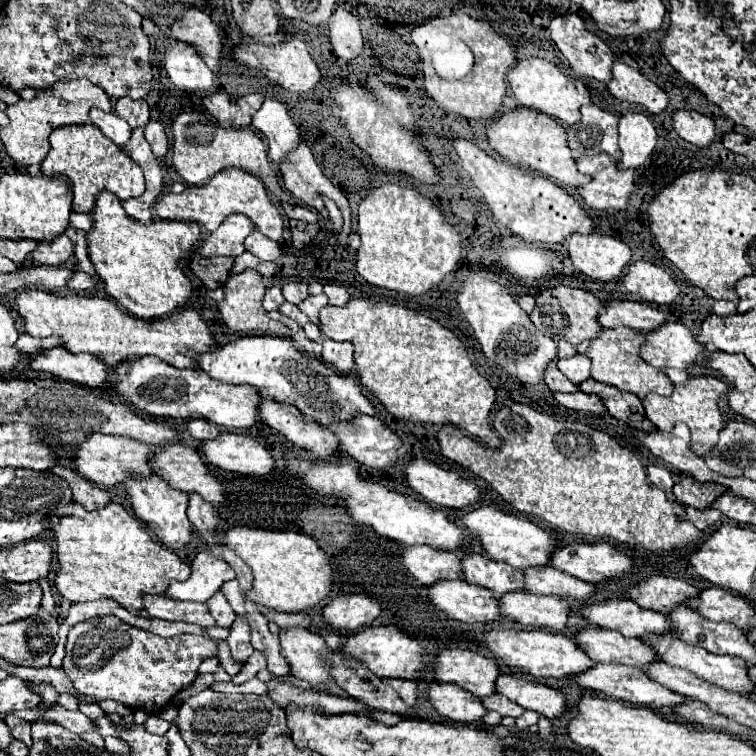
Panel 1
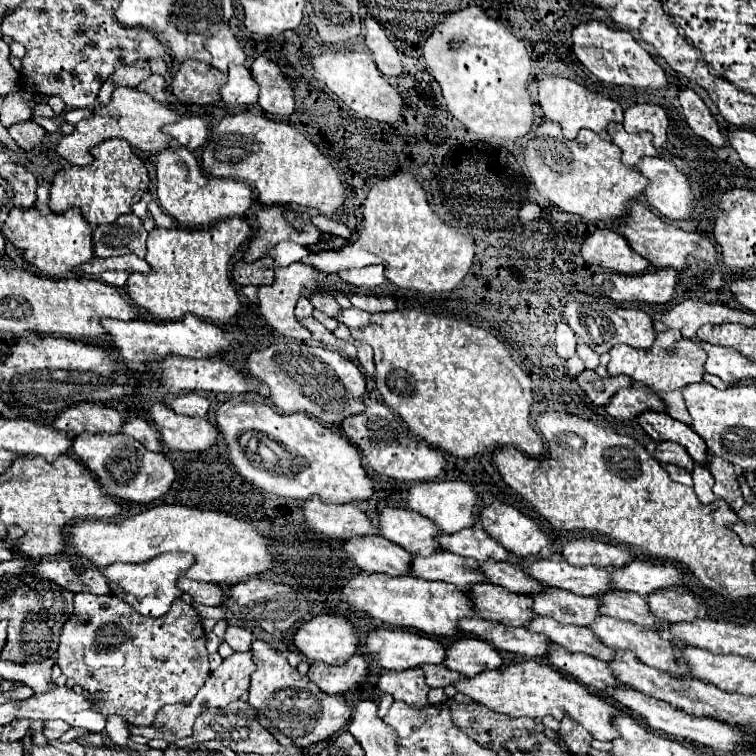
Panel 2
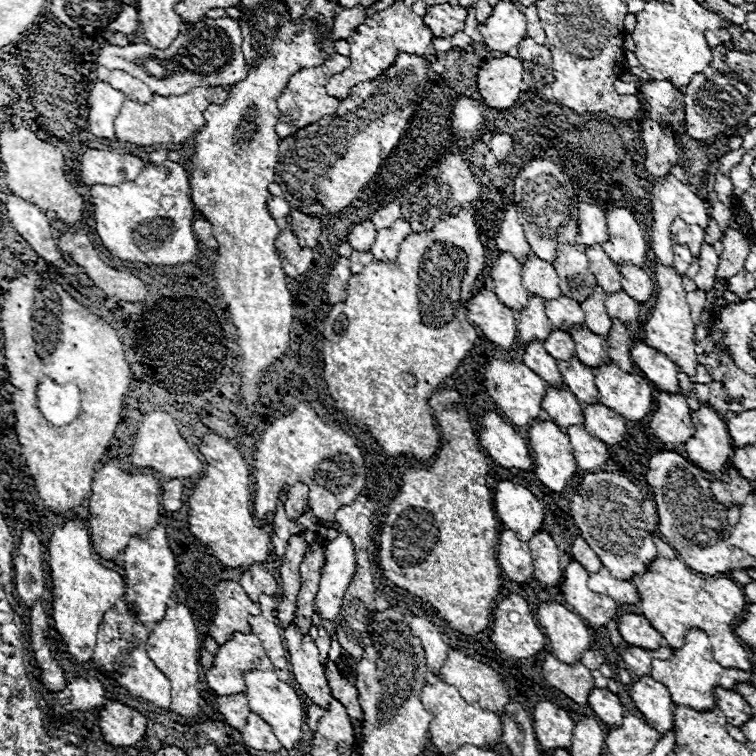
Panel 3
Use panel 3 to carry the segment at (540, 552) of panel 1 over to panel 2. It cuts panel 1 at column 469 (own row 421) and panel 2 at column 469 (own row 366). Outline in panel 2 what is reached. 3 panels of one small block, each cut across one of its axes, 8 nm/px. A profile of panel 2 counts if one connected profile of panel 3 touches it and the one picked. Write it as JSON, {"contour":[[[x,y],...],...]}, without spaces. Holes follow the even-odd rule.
{"contour":[[[418,482],[408,492],[408,508],[434,520],[438,528],[446,534],[456,534],[462,528],[472,528],[474,520],[474,506],[478,502],[478,494],[466,482]]]}

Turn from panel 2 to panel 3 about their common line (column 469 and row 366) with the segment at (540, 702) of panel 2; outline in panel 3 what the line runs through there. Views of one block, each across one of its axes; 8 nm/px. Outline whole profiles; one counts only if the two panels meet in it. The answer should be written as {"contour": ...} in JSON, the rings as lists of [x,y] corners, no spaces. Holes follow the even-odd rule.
{"contour":[[[656,264],[654,274],[656,274],[656,302],[652,316],[644,324],[644,334],[646,334],[644,342],[650,348],[656,348],[664,356],[668,356],[684,374],[694,376],[698,364],[692,342],[694,322],[690,316],[690,306],[686,302],[686,292],[682,288],[682,276],[672,266],[664,266],[664,264]]]}

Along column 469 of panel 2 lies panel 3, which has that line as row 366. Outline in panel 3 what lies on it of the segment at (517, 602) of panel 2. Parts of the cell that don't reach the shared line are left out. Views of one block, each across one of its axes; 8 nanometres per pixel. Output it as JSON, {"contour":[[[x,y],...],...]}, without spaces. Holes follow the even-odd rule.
{"contour":[[[586,326],[574,328],[574,332],[570,332],[570,338],[574,340],[576,356],[582,364],[596,368],[612,362],[606,350],[606,340],[602,336],[594,336],[594,332],[590,332]]]}

